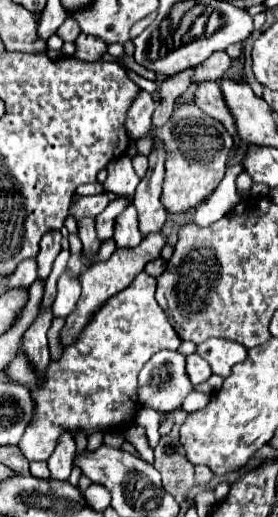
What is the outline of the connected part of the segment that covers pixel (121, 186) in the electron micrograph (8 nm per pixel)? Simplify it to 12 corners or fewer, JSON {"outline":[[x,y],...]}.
{"outline":[[120,156],[106,166],[104,192],[132,204],[140,178],[130,158]]}

